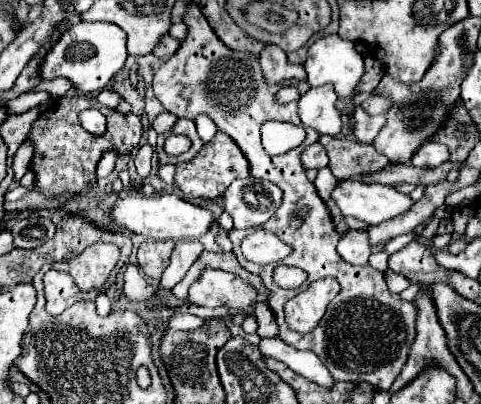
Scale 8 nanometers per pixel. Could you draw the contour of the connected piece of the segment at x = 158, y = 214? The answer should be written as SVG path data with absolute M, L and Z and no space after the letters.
M163 193L163 195L153 195L153 197L143 197L143 195L129 195L125 199L119 199L111 211L115 223L125 225L125 229L143 235L147 239L171 239L171 241L181 241L181 239L199 239L207 231L211 231L215 217L209 209L193 205L175 193Z

